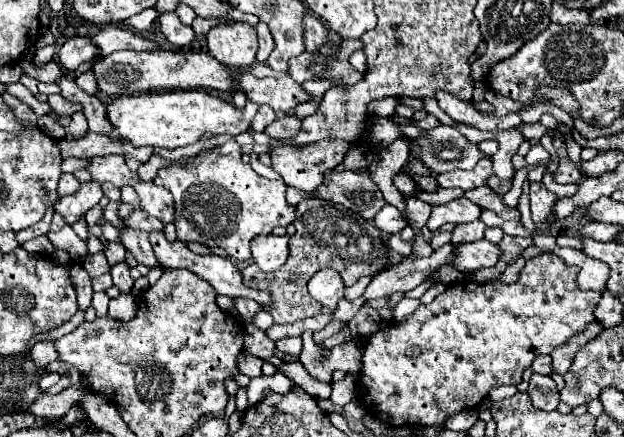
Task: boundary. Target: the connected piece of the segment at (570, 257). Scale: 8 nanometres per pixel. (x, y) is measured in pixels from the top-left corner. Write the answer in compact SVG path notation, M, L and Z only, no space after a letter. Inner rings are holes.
M558 247L552 250L556 256L560 256L566 264L576 264L578 270L578 288L580 290L602 290L608 280L608 266L602 260L590 258L580 250L571 247Z

